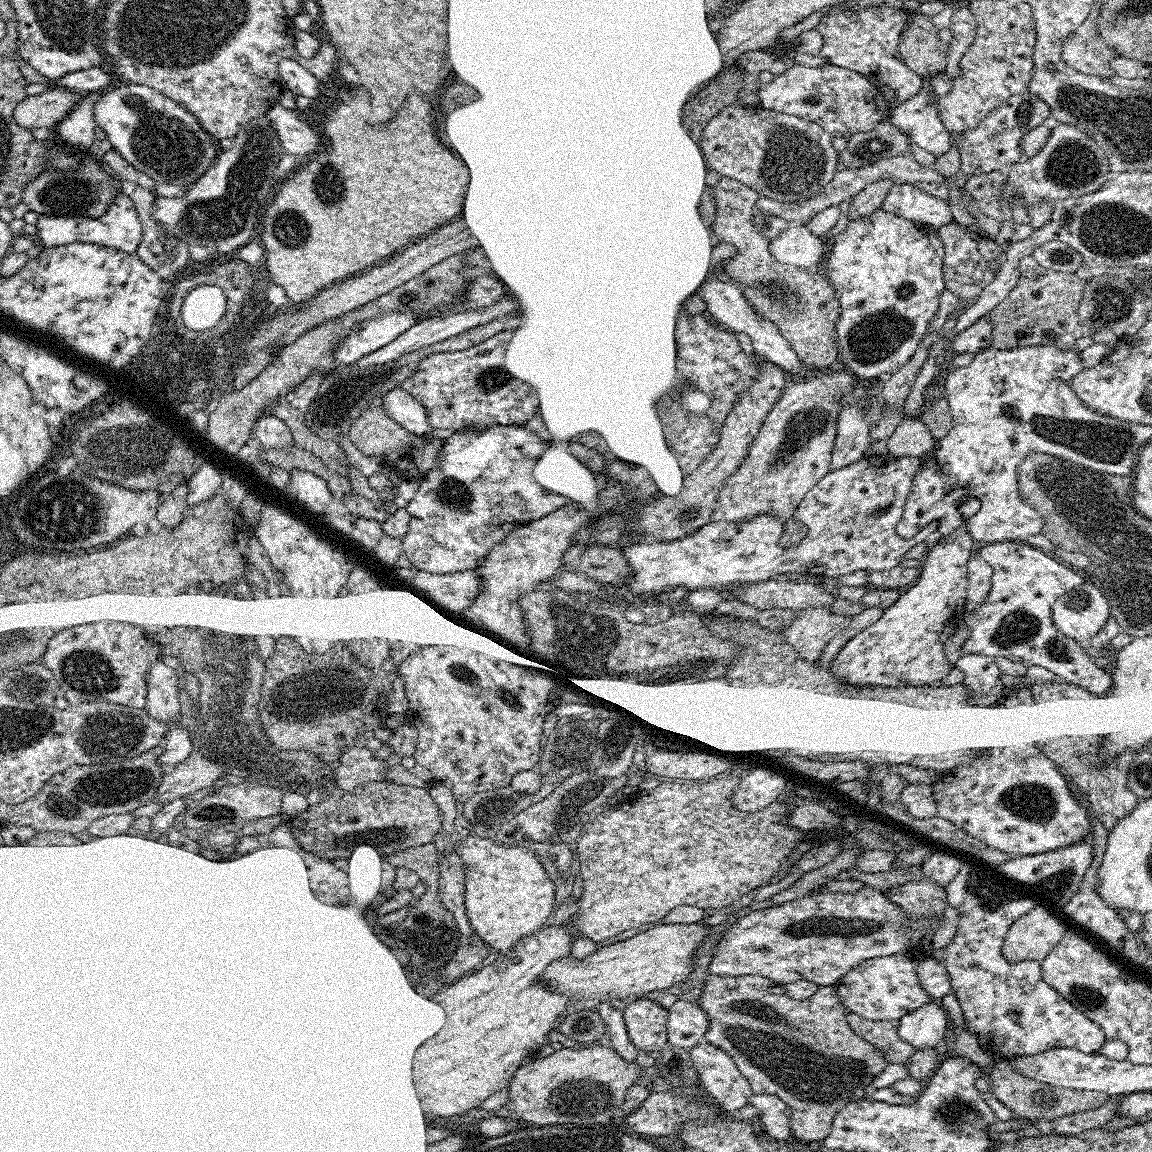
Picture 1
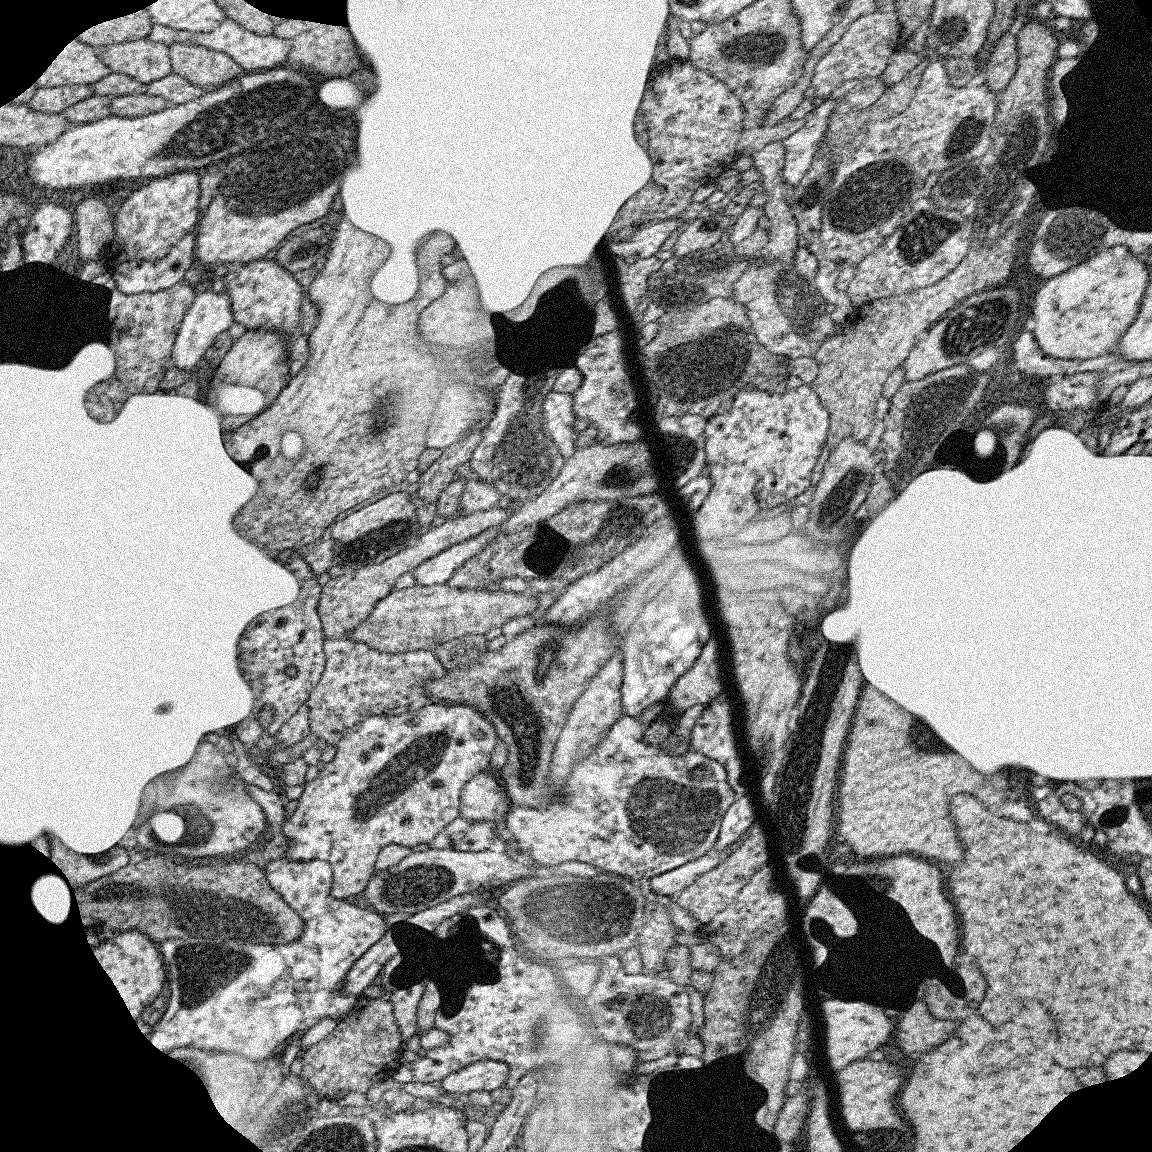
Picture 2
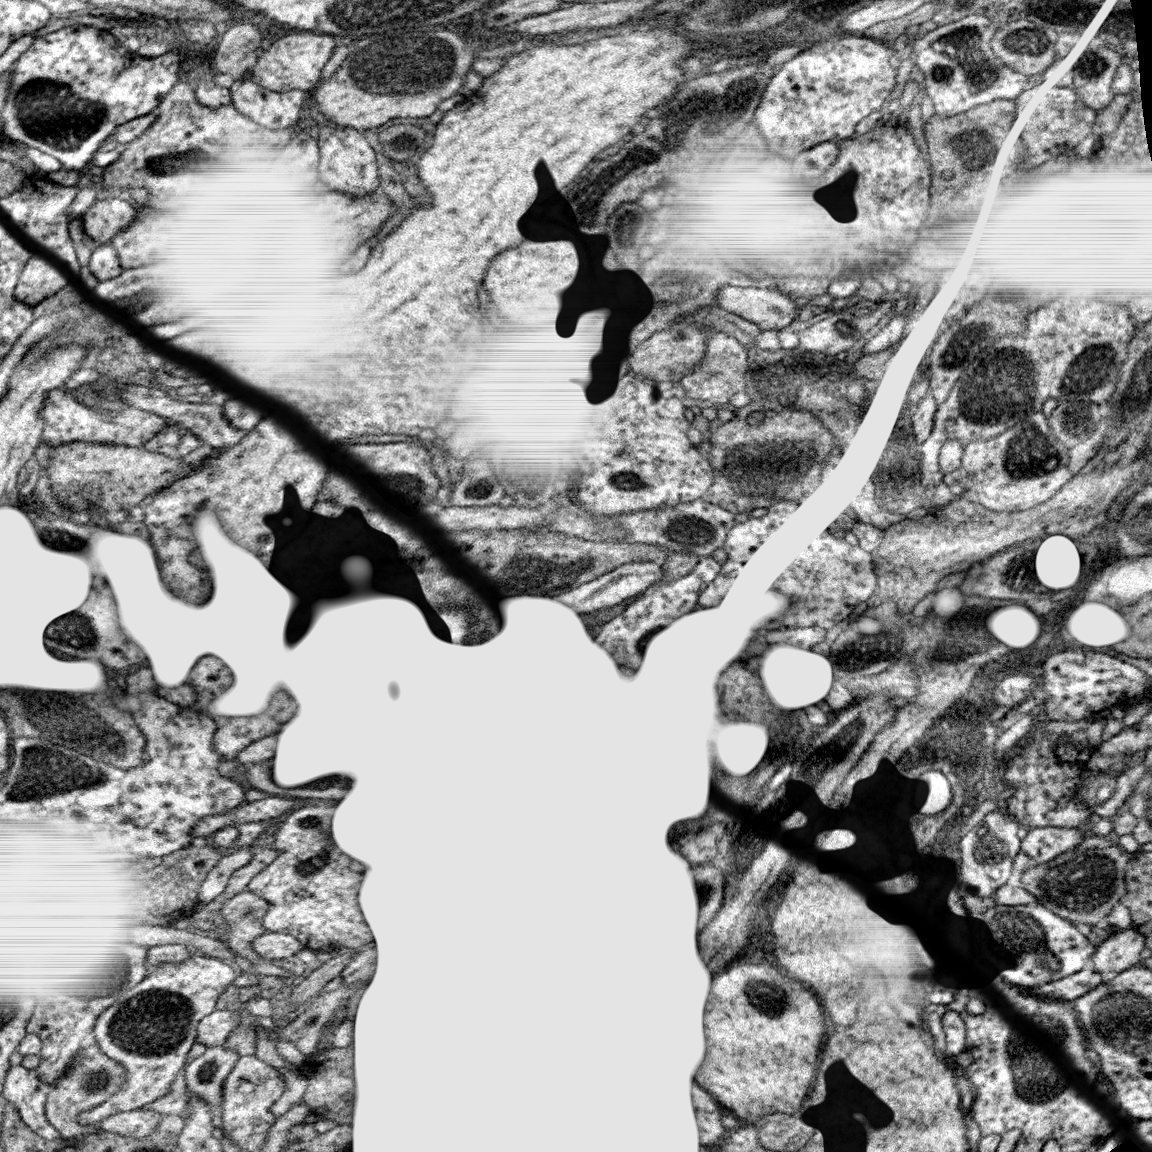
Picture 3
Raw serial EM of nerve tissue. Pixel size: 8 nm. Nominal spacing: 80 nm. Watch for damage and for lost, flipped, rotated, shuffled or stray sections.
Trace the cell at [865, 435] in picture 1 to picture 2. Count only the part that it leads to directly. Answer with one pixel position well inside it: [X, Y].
[465, 834]

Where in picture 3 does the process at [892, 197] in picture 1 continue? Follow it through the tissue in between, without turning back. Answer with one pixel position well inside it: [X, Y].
[272, 945]

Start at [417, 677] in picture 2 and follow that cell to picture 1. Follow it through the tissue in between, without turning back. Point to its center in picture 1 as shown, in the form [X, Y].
[812, 630]

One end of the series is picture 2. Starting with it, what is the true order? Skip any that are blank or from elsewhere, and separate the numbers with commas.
2, 3, 1

